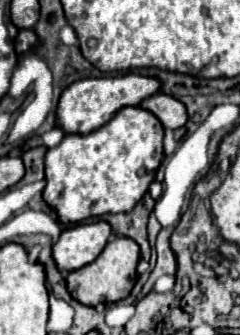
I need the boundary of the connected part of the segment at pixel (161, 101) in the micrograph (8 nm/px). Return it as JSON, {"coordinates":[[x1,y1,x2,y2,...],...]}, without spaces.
{"coordinates":[[158,92,158,94,150,96,140,106,150,110,164,124,164,128,174,130,174,128,180,128,188,122,186,106,180,100,174,100,174,96,166,96,164,92]]}

